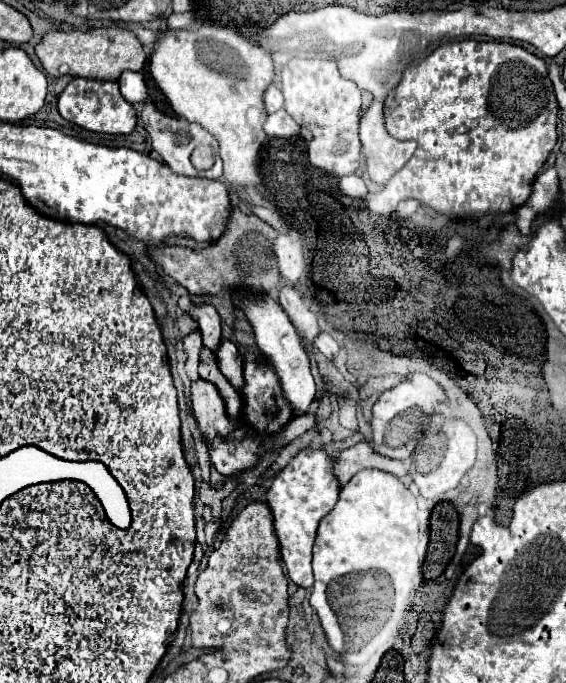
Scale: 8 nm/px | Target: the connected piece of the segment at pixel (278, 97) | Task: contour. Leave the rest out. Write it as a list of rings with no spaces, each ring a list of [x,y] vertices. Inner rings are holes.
[[[269,86],[267,92],[265,92],[265,108],[269,114],[277,112],[283,108],[283,94],[277,86]]]

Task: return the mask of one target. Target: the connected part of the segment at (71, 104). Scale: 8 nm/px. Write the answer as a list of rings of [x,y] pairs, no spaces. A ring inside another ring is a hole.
[[[73,78],[67,88],[59,96],[59,114],[93,132],[105,132],[105,134],[129,134],[133,132],[137,124],[135,108],[121,96],[117,82],[103,82],[103,80],[87,80],[87,78]]]

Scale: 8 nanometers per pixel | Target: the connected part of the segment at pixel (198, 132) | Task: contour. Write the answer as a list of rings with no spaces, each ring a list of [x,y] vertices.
[[[149,102],[143,106],[143,116],[141,116],[141,118],[143,118],[143,122],[145,122],[145,128],[147,128],[151,140],[153,140],[153,148],[161,154],[163,162],[165,162],[167,166],[171,166],[171,170],[173,170],[175,174],[209,178],[209,180],[219,180],[219,178],[223,176],[223,164],[221,164],[221,158],[219,158],[219,156],[215,158],[213,168],[203,170],[203,172],[197,170],[197,168],[191,164],[191,152],[193,152],[193,148],[197,148],[197,146],[213,146],[213,148],[217,150],[217,140],[215,140],[207,130],[203,130],[203,128],[197,126],[197,124],[187,122],[185,118],[165,116],[165,114],[161,114],[161,112],[159,112],[153,104],[149,104]]]

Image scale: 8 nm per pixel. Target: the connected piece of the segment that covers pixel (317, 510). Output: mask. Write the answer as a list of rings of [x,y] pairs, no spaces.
[[[301,450],[273,480],[267,502],[273,510],[275,530],[281,546],[281,556],[291,582],[303,588],[313,586],[311,570],[311,548],[315,542],[315,532],[323,516],[327,516],[339,496],[339,482],[333,476],[331,458],[323,450]]]

